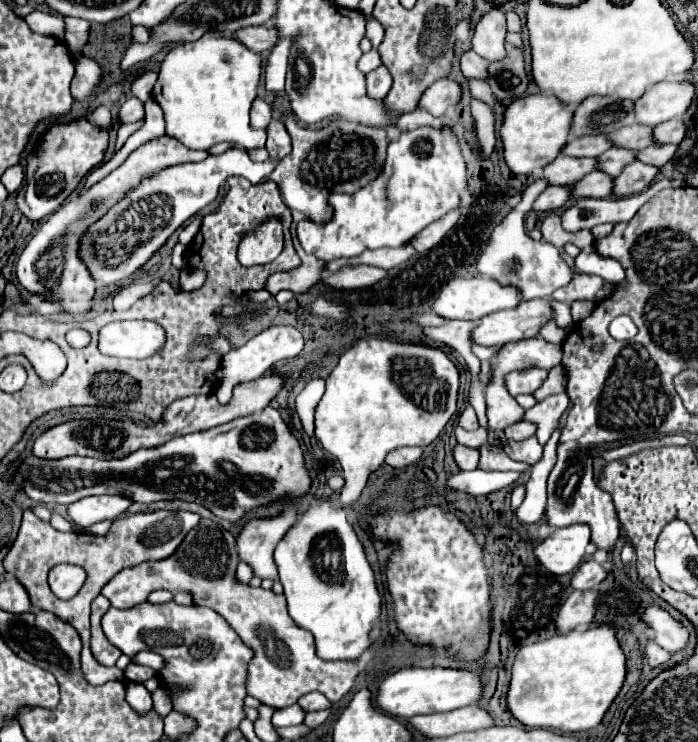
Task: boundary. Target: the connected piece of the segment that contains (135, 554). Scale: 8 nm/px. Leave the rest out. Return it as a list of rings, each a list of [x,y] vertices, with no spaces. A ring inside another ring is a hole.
[[[26,508],[18,538],[16,538],[14,546],[10,548],[8,556],[4,558],[4,568],[8,572],[12,572],[20,580],[20,584],[24,584],[26,592],[30,594],[30,602],[32,602],[34,610],[36,608],[38,610],[48,610],[48,612],[56,614],[58,618],[62,618],[64,622],[72,624],[78,630],[78,634],[82,638],[82,644],[84,644],[84,648],[82,648],[84,676],[88,676],[88,680],[92,684],[104,684],[108,680],[124,680],[122,670],[118,670],[116,666],[102,666],[92,656],[90,648],[92,600],[100,594],[104,582],[108,582],[122,568],[136,566],[136,564],[146,562],[146,560],[168,558],[168,554],[172,554],[176,550],[176,546],[184,540],[184,536],[198,524],[198,520],[200,520],[200,516],[192,514],[192,512],[158,510],[158,512],[152,512],[152,514],[132,514],[128,518],[114,520],[108,534],[94,536],[94,534],[86,534],[86,532],[58,532],[48,522],[40,520],[30,508]],[[60,562],[80,564],[88,572],[88,578],[86,578],[84,586],[70,600],[56,598],[52,594],[50,586],[48,586],[48,580],[44,582],[44,568],[46,568],[46,576],[48,576],[48,570],[54,564],[60,564]]]

